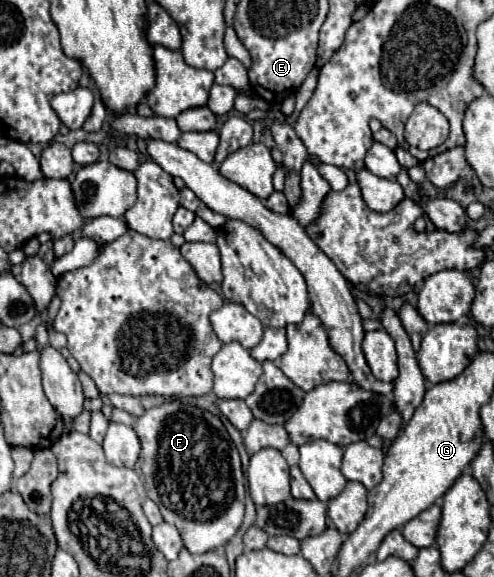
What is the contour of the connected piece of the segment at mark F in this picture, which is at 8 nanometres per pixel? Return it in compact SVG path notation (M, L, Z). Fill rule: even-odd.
M175 399L159 407L145 409L145 413L139 415L135 423L137 425L133 425L133 429L141 441L141 455L135 465L135 471L145 481L147 497L157 503L163 519L179 529L189 553L205 553L223 547L235 535L243 521L245 483L239 451L221 419L205 409Z

